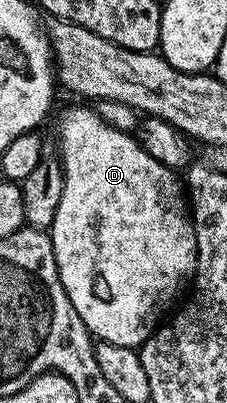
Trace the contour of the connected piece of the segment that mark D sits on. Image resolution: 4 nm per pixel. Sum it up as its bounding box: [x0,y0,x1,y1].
[49,107,198,349]

